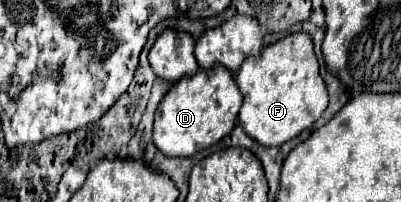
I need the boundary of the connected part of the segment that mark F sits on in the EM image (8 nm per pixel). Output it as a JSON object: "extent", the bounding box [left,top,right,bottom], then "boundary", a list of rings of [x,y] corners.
{"extent":[236,34,328,146],"boundary":[[[290,34],[262,50],[258,58],[246,58],[236,84],[244,96],[238,120],[246,134],[262,146],[278,146],[310,128],[326,110],[328,94],[308,34]]]}

